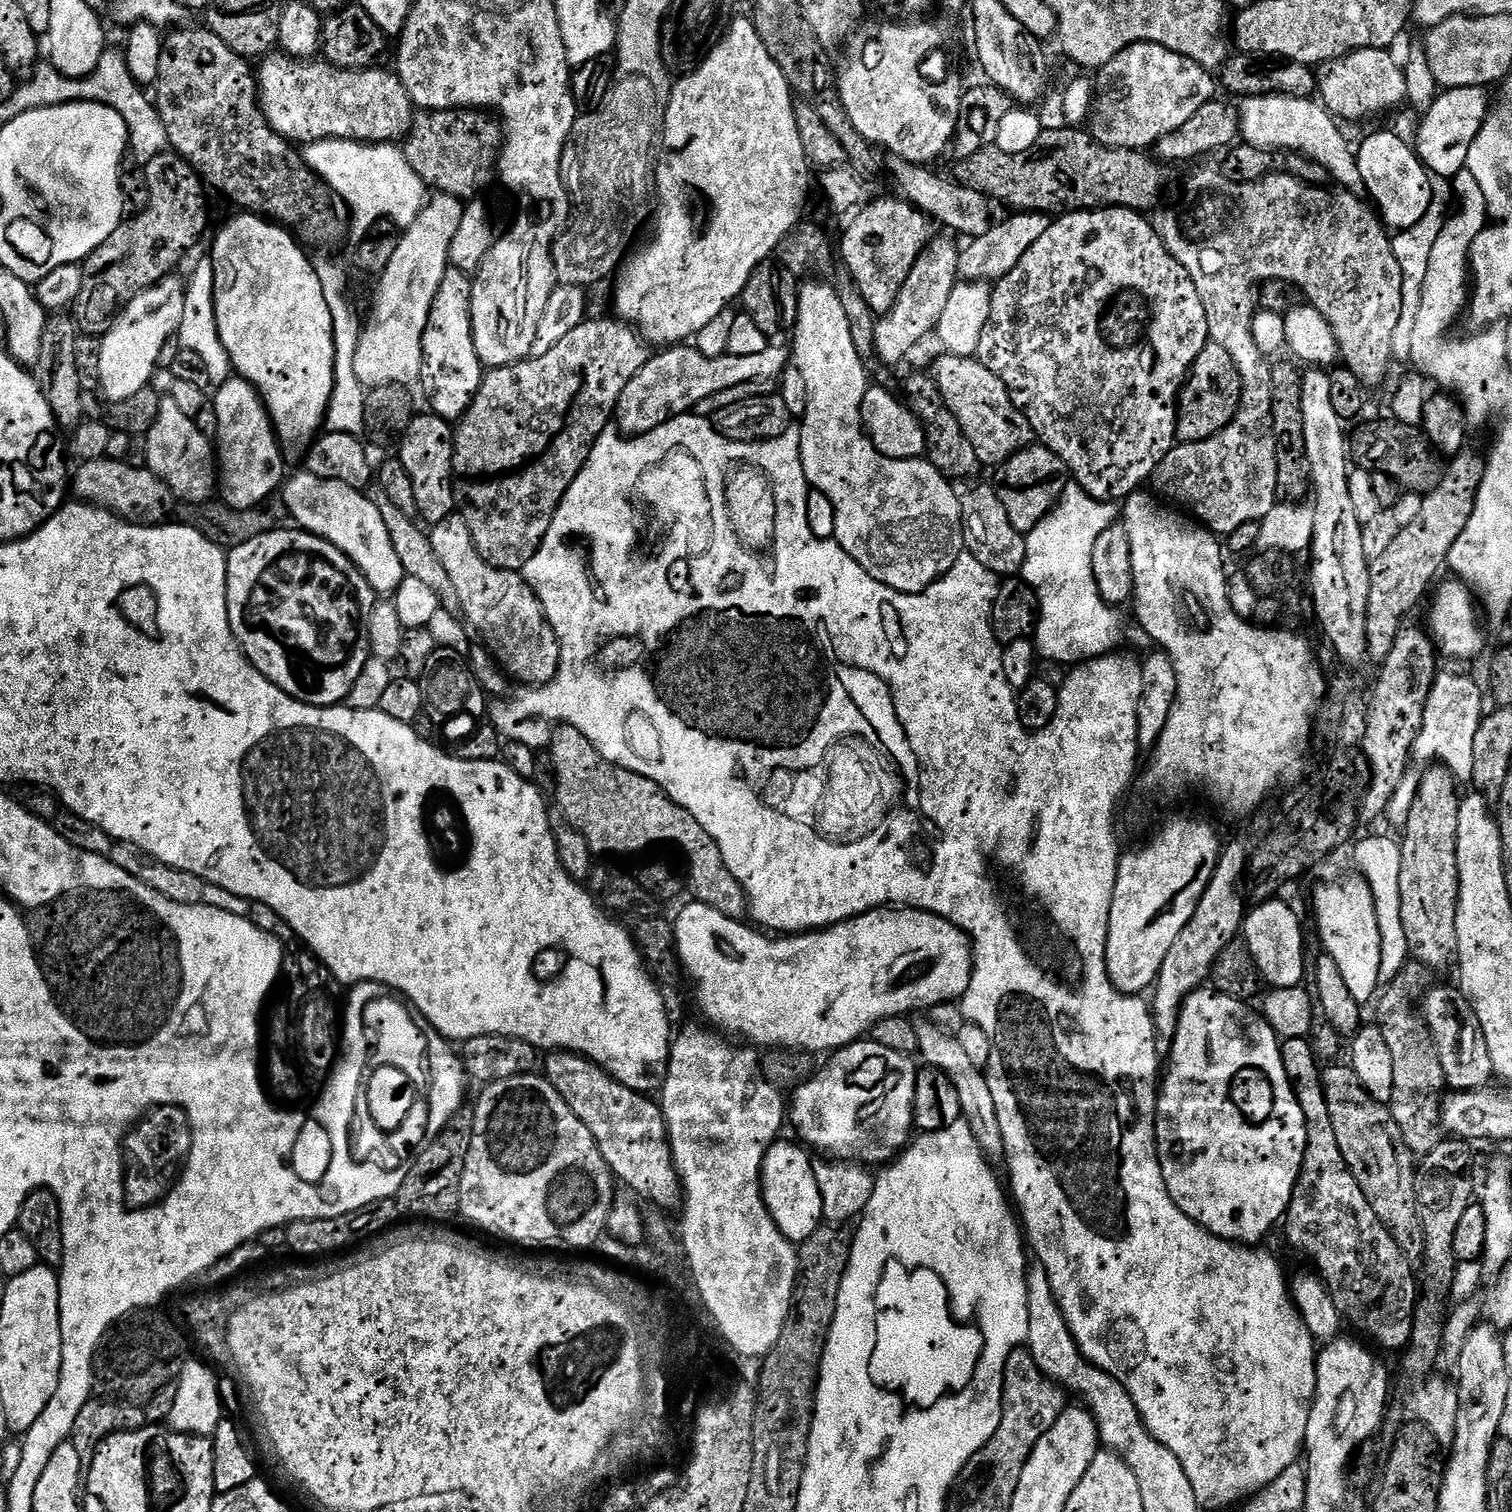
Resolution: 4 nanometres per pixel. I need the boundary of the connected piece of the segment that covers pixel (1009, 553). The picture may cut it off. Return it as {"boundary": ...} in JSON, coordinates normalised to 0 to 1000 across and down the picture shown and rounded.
{"boundary":[[[632,319],[630,323],[636,335],[636,345],[638,346],[638,361],[652,377],[655,377],[659,382],[669,382],[677,376],[679,372],[678,353],[671,351],[668,342],[665,340],[665,335],[660,329],[658,322],[655,319]]]}

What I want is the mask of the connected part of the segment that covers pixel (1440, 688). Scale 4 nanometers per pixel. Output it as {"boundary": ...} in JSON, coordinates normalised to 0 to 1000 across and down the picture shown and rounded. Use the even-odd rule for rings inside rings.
{"boundary":[[[953,444],[948,450],[942,465],[942,473],[938,474],[938,481],[935,484],[933,498],[933,502],[937,502],[939,507],[949,504],[959,509],[966,517],[973,514],[975,507],[975,485],[978,485],[978,480],[983,471],[981,463],[979,461],[979,453],[973,446],[971,447]]]}

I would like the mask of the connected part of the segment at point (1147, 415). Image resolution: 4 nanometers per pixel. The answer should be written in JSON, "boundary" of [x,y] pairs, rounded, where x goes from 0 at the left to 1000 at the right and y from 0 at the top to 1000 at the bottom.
{"boundary":[[[731,136],[722,139],[710,139],[693,149],[692,155],[676,168],[673,176],[668,179],[663,185],[658,186],[655,200],[655,210],[649,218],[645,237],[648,239],[655,247],[660,249],[667,257],[669,268],[681,279],[687,293],[694,296],[702,306],[705,306],[708,317],[714,321],[718,327],[725,331],[743,332],[755,322],[756,319],[761,318],[762,312],[771,303],[774,296],[777,296],[778,268],[780,267],[780,257],[786,251],[786,245],[800,227],[798,213],[798,205],[795,204],[795,197],[792,189],[787,181],[771,165],[769,157],[763,151],[759,142],[751,140],[749,138],[737,138]]]}

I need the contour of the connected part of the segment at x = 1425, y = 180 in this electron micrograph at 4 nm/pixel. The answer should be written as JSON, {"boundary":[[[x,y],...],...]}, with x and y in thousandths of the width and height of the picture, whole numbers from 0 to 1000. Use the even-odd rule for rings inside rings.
{"boundary":[[[910,87],[903,91],[897,99],[898,114],[901,116],[904,129],[910,134],[909,137],[916,149],[923,153],[931,152],[942,144],[950,132],[946,114],[940,108],[936,97],[921,87]]]}

